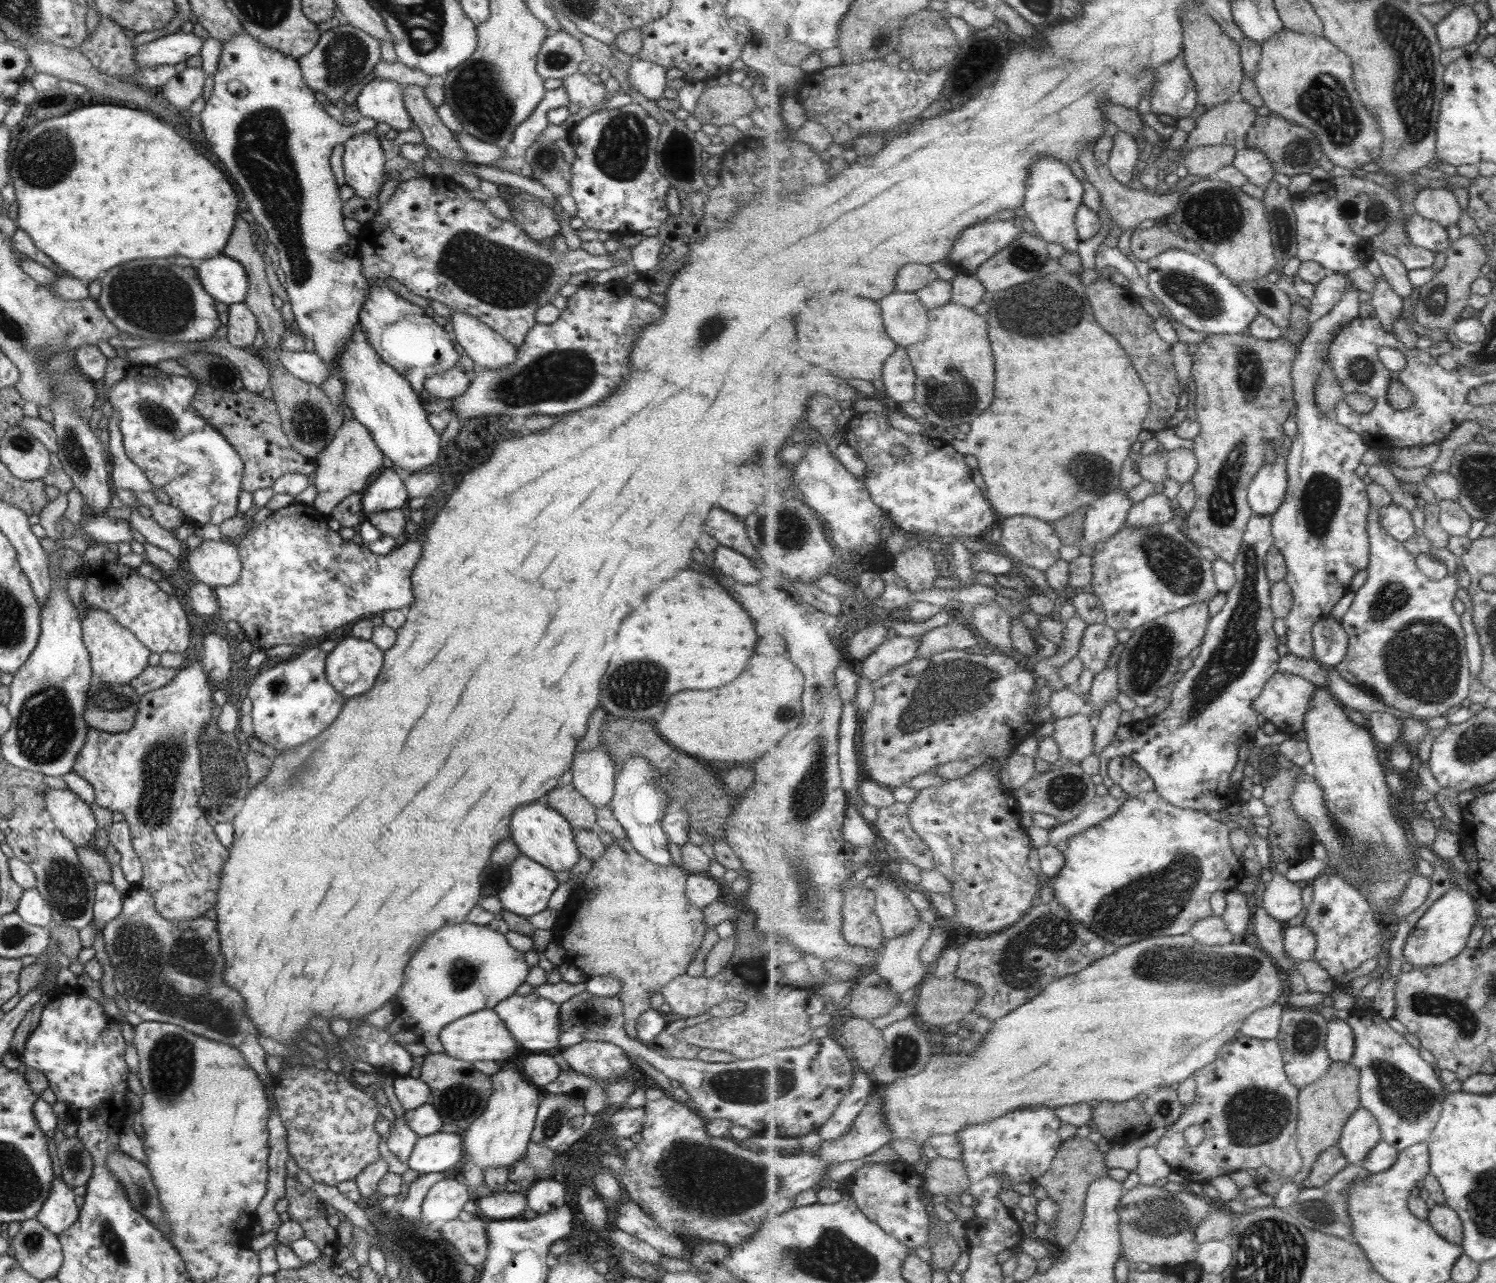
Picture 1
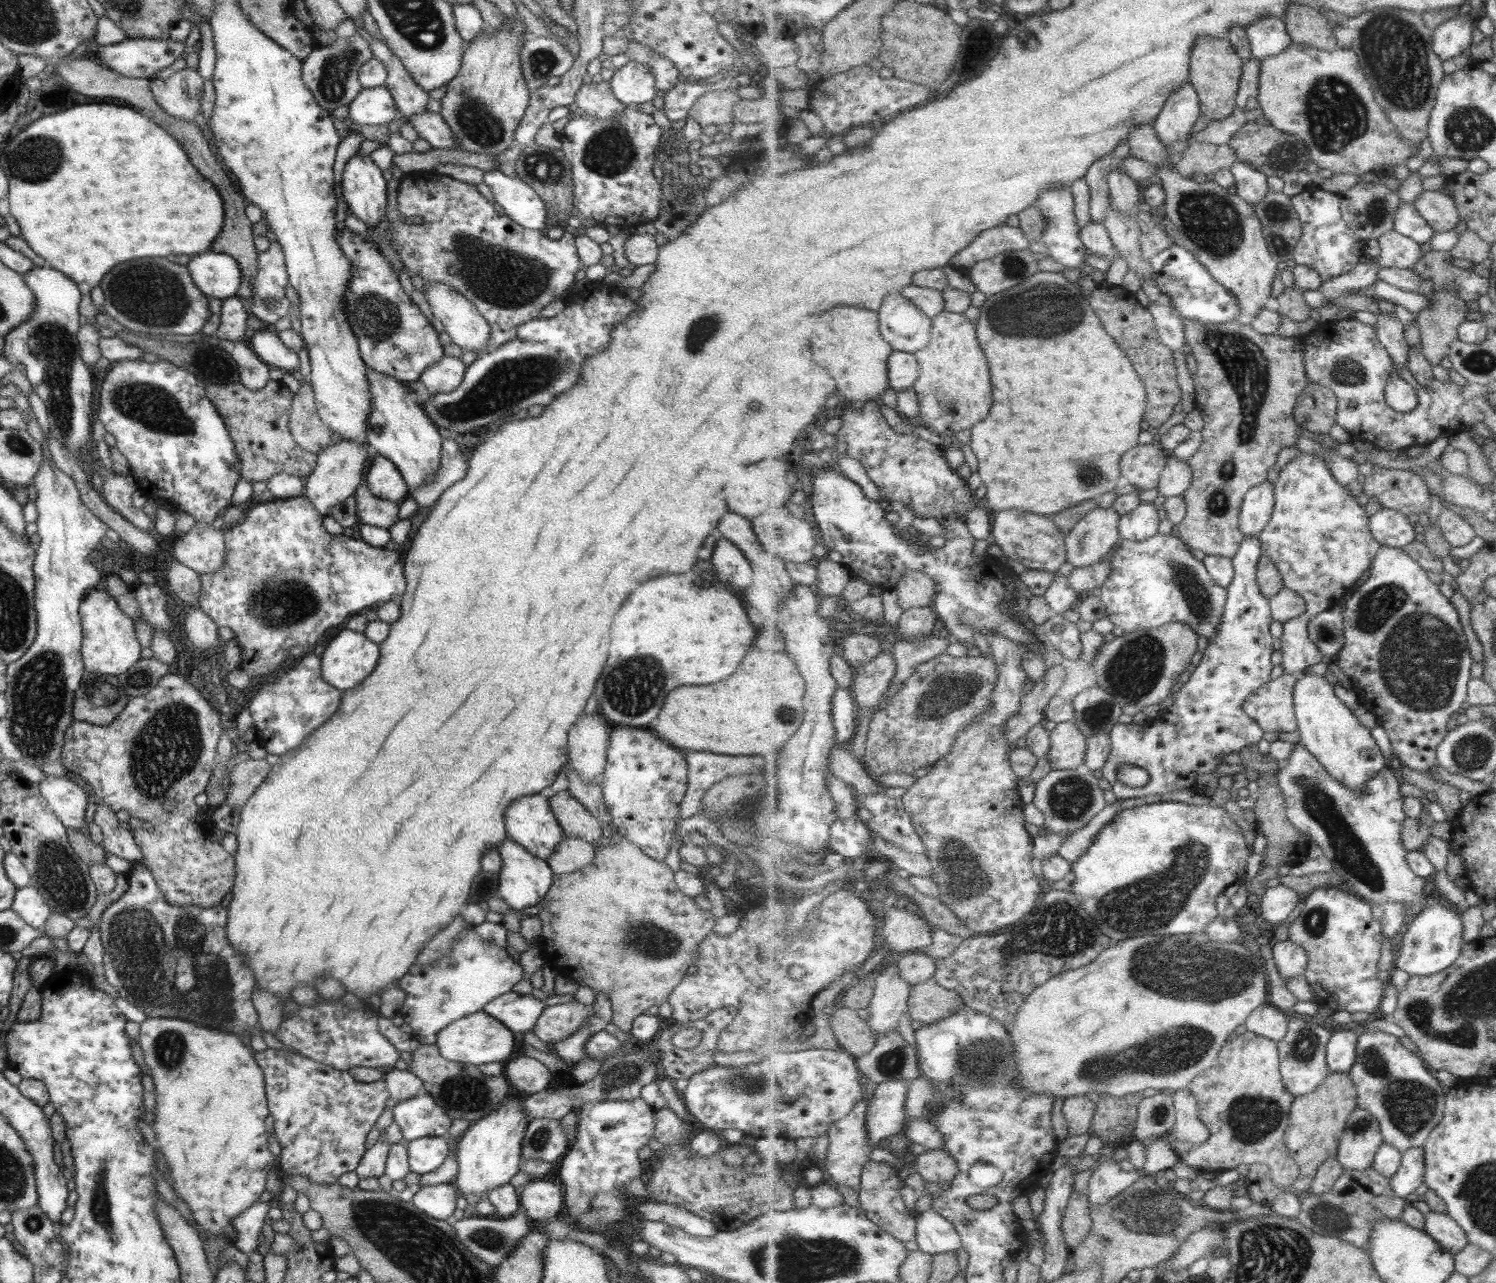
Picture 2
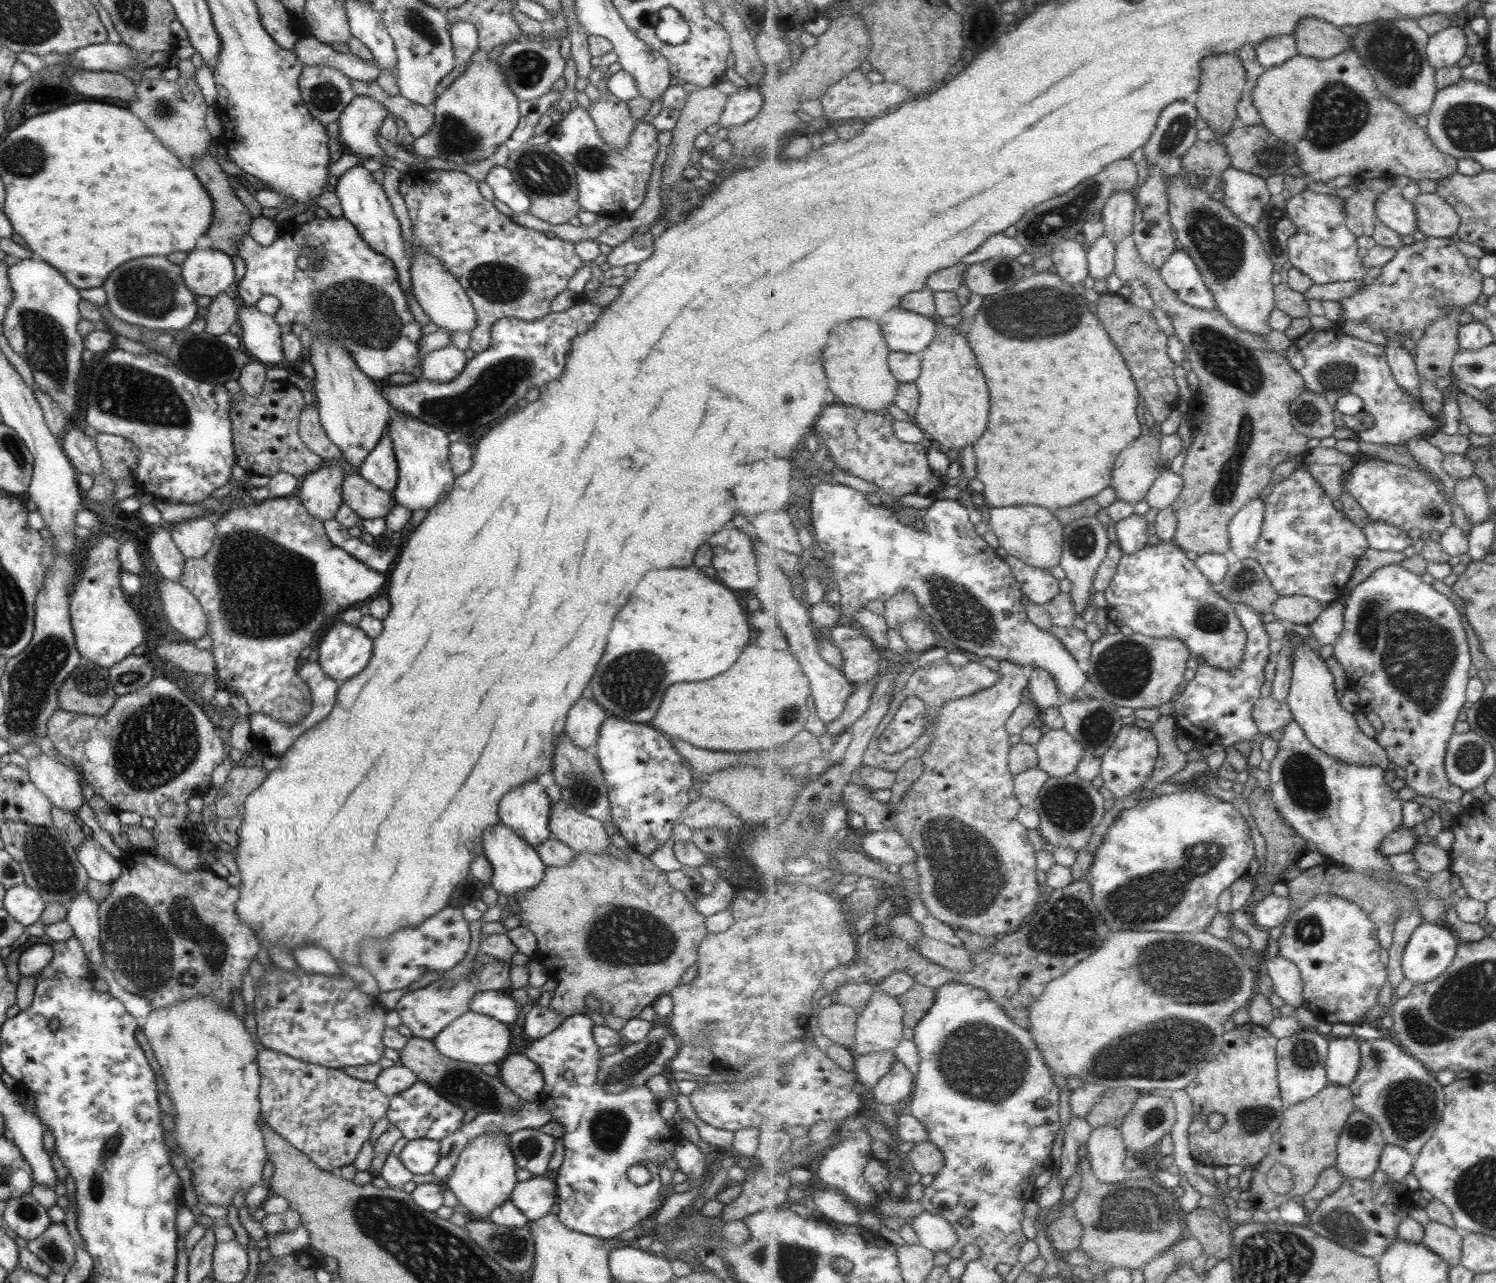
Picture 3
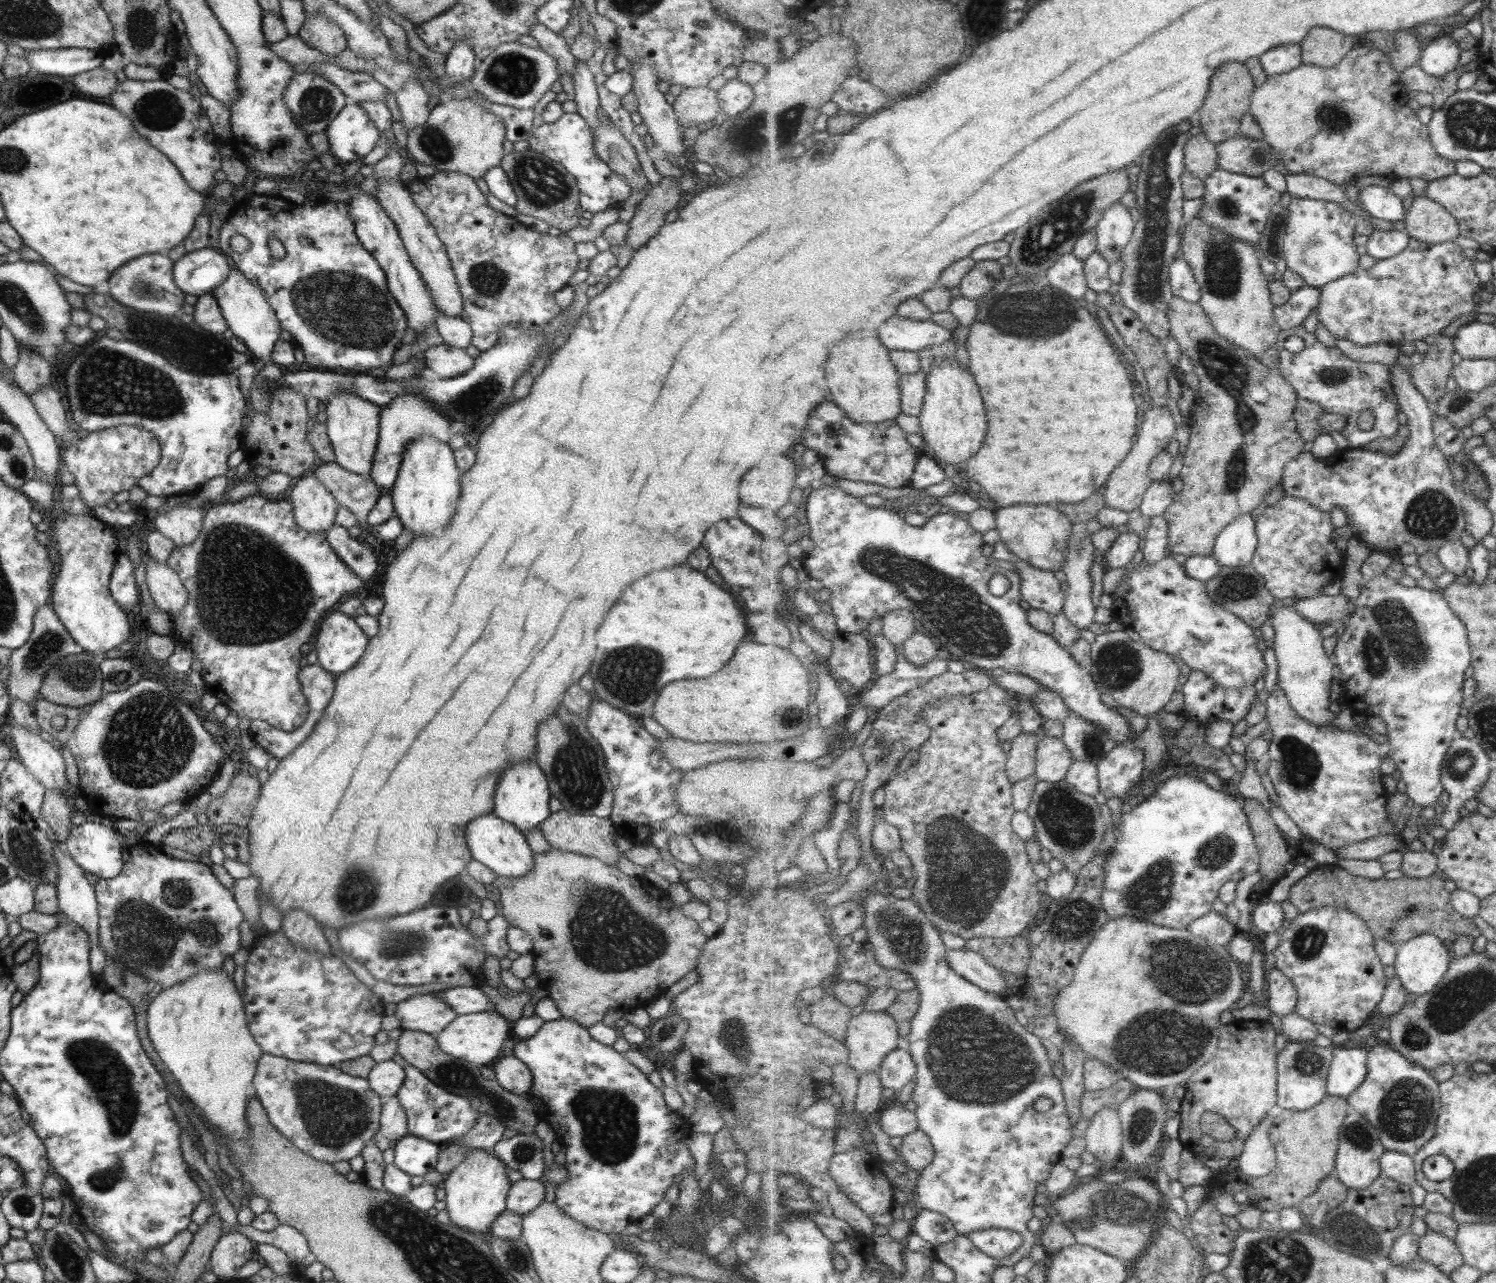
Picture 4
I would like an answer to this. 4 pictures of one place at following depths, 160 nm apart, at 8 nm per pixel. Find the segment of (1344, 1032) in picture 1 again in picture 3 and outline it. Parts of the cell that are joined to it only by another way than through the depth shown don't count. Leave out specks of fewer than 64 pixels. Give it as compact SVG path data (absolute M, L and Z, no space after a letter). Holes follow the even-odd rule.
M1331 1037L1326 1069L1330 1083L1350 1086L1361 1068L1361 1040L1350 1037Z

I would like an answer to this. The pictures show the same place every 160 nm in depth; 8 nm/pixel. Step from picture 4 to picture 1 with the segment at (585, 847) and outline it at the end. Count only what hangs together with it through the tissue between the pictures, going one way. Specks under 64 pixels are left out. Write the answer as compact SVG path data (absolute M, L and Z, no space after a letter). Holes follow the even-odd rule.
M571 784L554 787L542 800L550 809L556 810L571 828L595 829L594 806L575 791Z

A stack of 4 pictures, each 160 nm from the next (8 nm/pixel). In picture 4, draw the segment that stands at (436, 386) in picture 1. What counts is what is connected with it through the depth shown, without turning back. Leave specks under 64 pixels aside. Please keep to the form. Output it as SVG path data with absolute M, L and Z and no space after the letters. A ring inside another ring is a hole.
M441 344L428 347L423 352L425 366L429 375L436 378L453 378L463 374L473 366L474 358L465 353L465 349Z

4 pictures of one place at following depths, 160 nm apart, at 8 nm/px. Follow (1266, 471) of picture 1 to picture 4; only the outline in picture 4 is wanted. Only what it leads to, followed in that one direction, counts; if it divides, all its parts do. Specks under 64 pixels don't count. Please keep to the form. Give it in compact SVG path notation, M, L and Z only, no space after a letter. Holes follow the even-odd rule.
M1247 513L1221 531L1214 548L1219 564L1235 567L1252 564L1259 546L1256 524L1255 517Z

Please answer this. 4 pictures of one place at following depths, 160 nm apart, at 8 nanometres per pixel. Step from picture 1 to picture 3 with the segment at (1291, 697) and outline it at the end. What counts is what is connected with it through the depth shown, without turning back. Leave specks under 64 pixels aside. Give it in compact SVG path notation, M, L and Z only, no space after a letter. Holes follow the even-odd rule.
M1271 696L1261 698L1253 706L1252 716L1260 734L1269 734L1276 730L1284 731L1287 724L1291 720L1295 720L1288 703L1286 701L1277 701Z

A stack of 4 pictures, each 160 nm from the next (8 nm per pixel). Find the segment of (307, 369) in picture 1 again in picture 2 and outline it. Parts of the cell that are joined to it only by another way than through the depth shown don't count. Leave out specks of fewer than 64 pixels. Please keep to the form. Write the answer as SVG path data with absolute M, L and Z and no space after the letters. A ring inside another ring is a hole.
M257 330L253 336L246 338L248 347L257 355L261 362L270 368L283 369L283 371L298 371L299 361L296 352L290 351L279 337L274 333Z

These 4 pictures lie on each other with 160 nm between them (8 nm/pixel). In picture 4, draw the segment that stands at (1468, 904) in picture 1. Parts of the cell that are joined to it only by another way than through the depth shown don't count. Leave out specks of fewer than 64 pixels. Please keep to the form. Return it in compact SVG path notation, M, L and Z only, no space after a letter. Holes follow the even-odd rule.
M1424 933L1399 946L1393 966L1408 992L1423 996L1444 980L1452 957L1450 946L1436 935Z

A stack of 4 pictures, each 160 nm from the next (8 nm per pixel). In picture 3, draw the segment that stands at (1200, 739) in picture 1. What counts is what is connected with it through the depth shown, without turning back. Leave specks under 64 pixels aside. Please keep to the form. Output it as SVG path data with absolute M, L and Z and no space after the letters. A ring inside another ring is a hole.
M1235 603L1236 613L1248 632L1248 646L1245 649L1243 663L1237 669L1221 670L1209 663L1198 665L1193 680L1173 701L1175 706L1170 714L1185 734L1203 744L1222 744L1235 746L1238 742L1255 740L1260 733L1253 720L1253 706L1261 699L1261 690L1265 684L1265 666L1269 663L1269 636L1267 626L1261 614L1250 604ZM1125 725L1119 731L1113 746L1101 756L1102 787L1113 794L1113 800L1122 799L1135 792L1137 788L1150 785L1155 762L1159 756L1159 743L1153 732L1139 726Z

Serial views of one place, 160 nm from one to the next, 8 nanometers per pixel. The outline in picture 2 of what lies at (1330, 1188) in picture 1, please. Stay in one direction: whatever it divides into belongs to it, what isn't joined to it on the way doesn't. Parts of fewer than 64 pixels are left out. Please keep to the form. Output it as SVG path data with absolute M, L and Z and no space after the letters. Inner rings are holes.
M1373 1167L1365 1171L1345 1170L1329 1193L1319 1196L1309 1193L1302 1195L1302 1209L1297 1219L1317 1234L1342 1238L1369 1252L1372 1230L1378 1220L1386 1216L1402 1216L1409 1204L1406 1200L1397 1198L1391 1187L1390 1179Z

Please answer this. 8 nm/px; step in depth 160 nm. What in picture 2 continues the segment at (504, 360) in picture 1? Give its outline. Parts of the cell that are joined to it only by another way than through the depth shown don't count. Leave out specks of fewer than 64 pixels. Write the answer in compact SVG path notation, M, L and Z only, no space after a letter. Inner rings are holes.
M424 282L424 287L425 301L429 303L431 314L444 326L445 334L451 338L453 344L459 346L463 352L470 350L479 355L481 352L487 352L484 348L489 336L489 325L473 307L473 304L443 283Z

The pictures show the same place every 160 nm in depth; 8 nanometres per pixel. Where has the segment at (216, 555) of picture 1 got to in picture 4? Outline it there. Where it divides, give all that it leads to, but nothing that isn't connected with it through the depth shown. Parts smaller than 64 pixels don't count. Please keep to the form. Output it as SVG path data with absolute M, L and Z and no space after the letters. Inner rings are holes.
M173 507L153 519L154 530L160 532L176 546L189 544L200 531L203 511L201 507Z

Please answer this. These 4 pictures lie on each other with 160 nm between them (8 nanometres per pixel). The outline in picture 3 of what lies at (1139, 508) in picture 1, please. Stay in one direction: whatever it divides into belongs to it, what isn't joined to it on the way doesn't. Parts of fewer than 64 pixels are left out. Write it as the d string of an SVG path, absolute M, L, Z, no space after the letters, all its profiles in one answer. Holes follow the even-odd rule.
M1131 515L1116 523L1116 535L1124 554L1135 554L1146 547L1153 524L1148 523L1143 515Z

